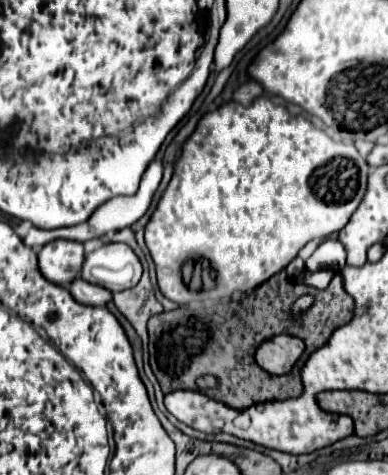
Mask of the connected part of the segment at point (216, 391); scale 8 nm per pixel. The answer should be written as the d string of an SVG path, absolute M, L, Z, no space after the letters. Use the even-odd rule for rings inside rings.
M281 271L273 275L269 281L265 281L261 287L243 295L239 303L235 303L233 313L229 303L229 305L221 305L219 309L179 307L175 311L163 311L153 315L147 323L149 365L165 395L177 389L197 391L195 379L199 375L213 375L217 379L217 387L205 389L203 393L233 409L247 409L263 401L283 401L283 399L297 397L301 393L299 371L307 361L307 357L315 349L319 349L337 327L349 323L351 317L353 317L353 299L347 295L343 287L343 277L339 273L333 277L333 281L325 291L319 291L315 287L307 287L287 279L285 271ZM303 295L311 295L315 301L301 315L293 315L291 307ZM213 323L219 323L219 325L213 325ZM281 333L303 339L305 353L301 355L301 359L297 361L291 373L275 377L255 365L255 349L263 341Z

